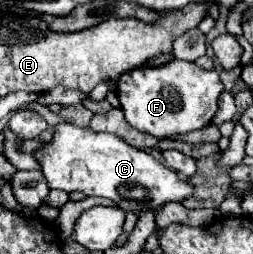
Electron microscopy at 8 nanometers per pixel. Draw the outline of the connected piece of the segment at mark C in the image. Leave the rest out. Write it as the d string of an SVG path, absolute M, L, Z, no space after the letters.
M68 122L54 128L52 138L34 152L34 158L50 188L66 192L80 190L86 196L106 196L116 200L124 210L140 212L142 208L158 208L170 200L180 202L194 192L188 182L182 182L174 170L154 160L148 152L132 148L114 134L94 132Z

